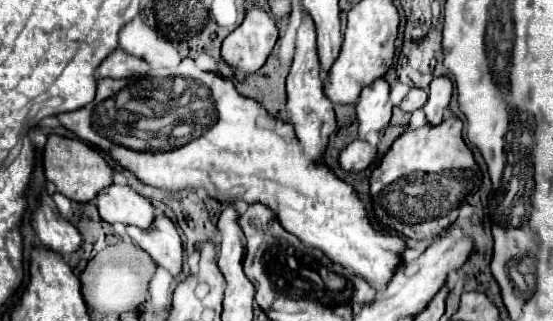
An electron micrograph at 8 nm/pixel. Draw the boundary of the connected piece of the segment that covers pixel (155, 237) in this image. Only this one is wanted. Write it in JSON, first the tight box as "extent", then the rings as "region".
{"extent":[126,213,182,277],"region":[[[164,213],[156,215],[150,229],[126,227],[126,233],[154,259],[156,265],[164,267],[172,277],[182,273],[182,241],[178,229]]]}

